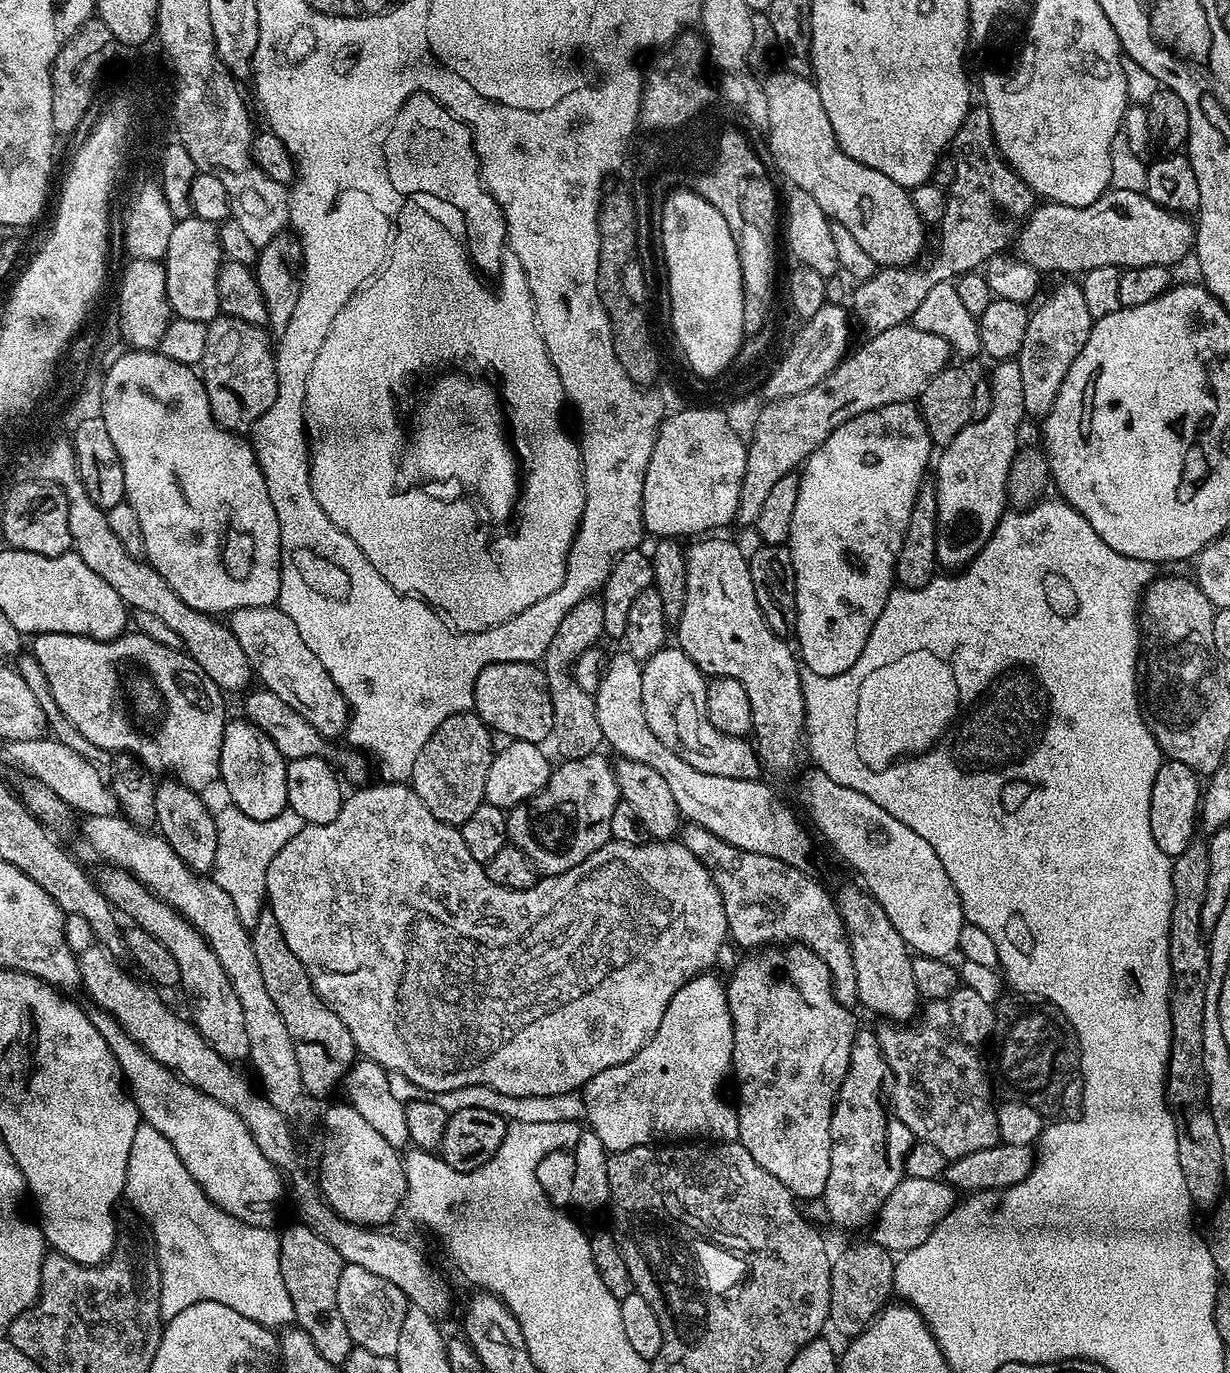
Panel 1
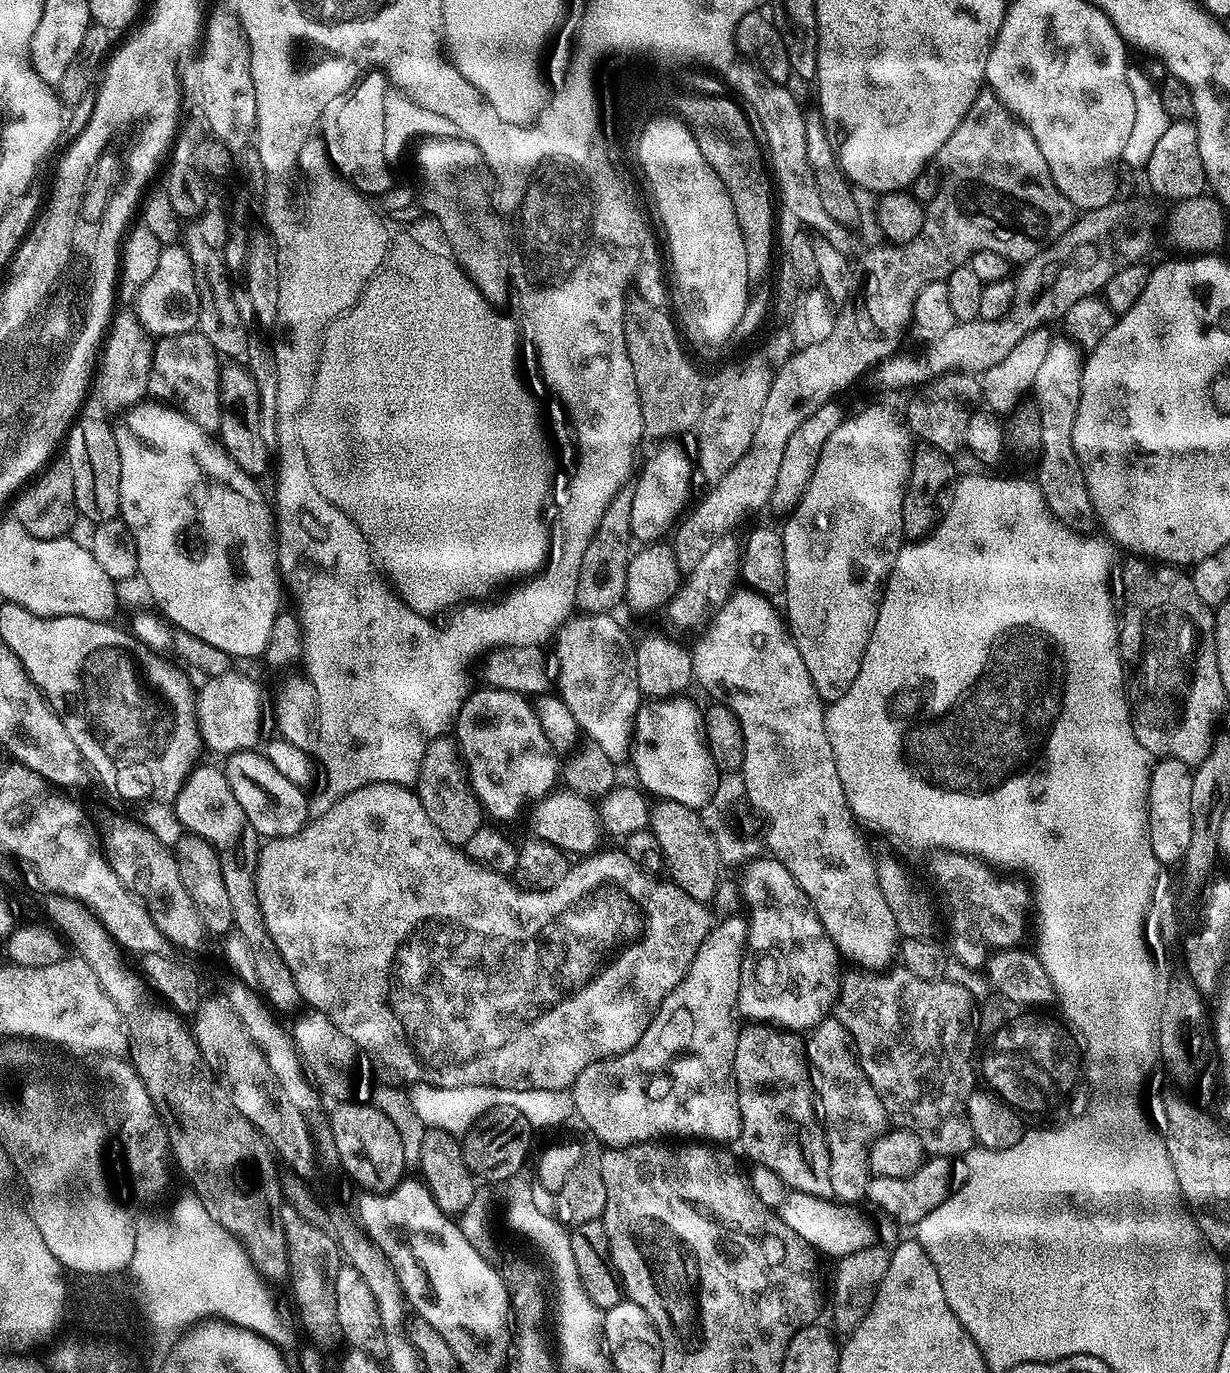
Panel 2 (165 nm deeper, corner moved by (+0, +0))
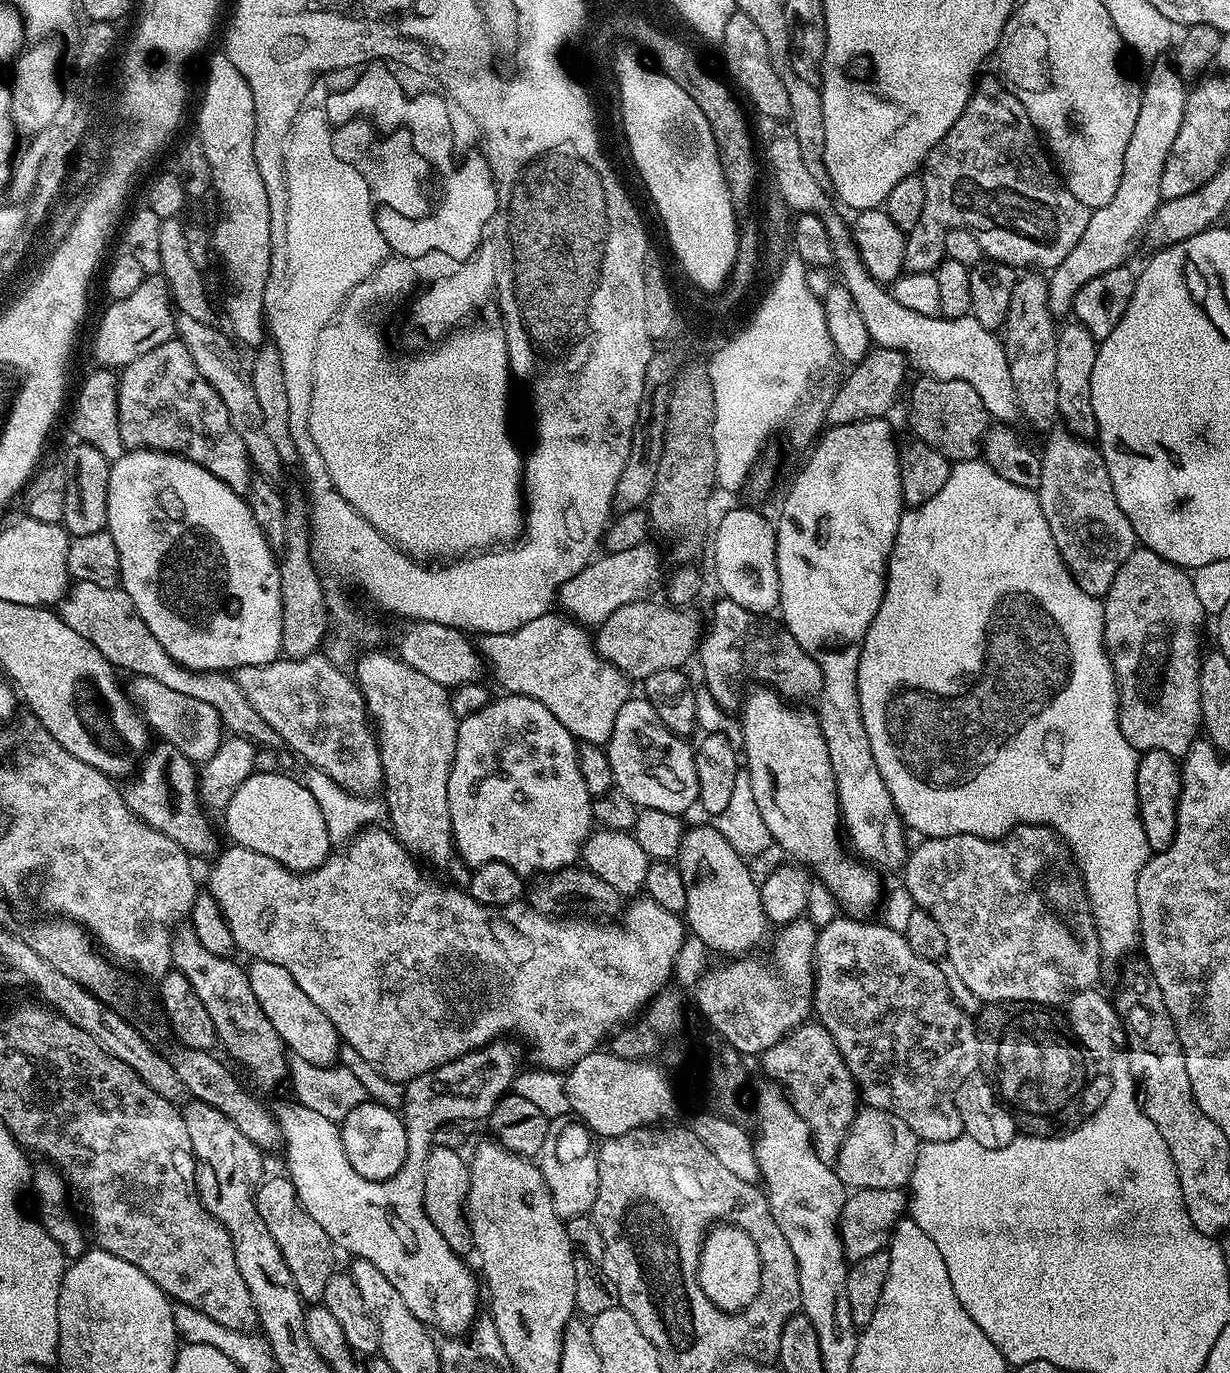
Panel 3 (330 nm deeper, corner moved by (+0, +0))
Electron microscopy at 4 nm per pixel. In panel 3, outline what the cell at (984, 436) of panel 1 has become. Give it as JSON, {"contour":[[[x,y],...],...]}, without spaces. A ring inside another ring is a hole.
{"contour":[[[1156,62],[1151,65],[1148,72],[1148,81],[1142,84],[1142,95],[1138,106],[1138,119],[1134,121],[1134,134],[1130,134],[1130,142],[1126,142],[1126,158],[1122,158],[1122,178],[1118,182],[1118,190],[1114,190],[1114,198],[1106,202],[1106,206],[1093,208],[1090,214],[1090,222],[1086,222],[1086,231],[1082,238],[1058,262],[1058,266],[1051,269],[1047,277],[1048,282],[1048,305],[1053,317],[1069,315],[1072,312],[1072,303],[1082,286],[1090,282],[1090,278],[1098,278],[1106,270],[1114,270],[1125,263],[1124,260],[1136,248],[1140,236],[1145,235],[1148,223],[1152,221],[1152,215],[1156,213],[1162,203],[1160,191],[1162,190],[1162,169],[1166,167],[1166,158],[1170,158],[1170,146],[1174,146],[1174,138],[1178,138],[1178,129],[1182,127],[1182,114],[1186,110],[1189,89],[1183,78],[1179,76],[1171,63]]]}

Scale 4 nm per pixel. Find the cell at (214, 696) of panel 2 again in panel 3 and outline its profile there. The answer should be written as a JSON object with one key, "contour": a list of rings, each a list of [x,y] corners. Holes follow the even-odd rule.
{"contour":[[[132,676],[130,682],[132,685],[127,685],[126,691],[134,705],[135,711],[139,712],[144,723],[148,725],[153,733],[160,735],[159,739],[165,744],[173,744],[178,750],[182,750],[182,754],[186,754],[186,758],[190,758],[194,762],[205,762],[219,749],[222,741],[222,723],[220,714],[214,706],[210,706],[210,702],[198,702],[198,698],[190,698],[186,694],[178,694],[178,690],[169,690],[167,686],[162,686],[162,682],[154,682],[154,678],[146,678],[145,676]]]}

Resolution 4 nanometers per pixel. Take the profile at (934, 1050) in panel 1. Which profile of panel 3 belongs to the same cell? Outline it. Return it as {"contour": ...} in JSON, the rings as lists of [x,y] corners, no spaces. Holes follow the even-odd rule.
{"contour":[[[837,915],[835,920],[823,925],[816,934],[816,958],[814,961],[814,1016],[815,1019],[832,1035],[846,1066],[856,1079],[856,1086],[863,1103],[870,1108],[886,1110],[894,1114],[894,1118],[902,1118],[910,1130],[914,1130],[916,1139],[921,1142],[937,1144],[950,1142],[964,1135],[962,1118],[956,1105],[956,1091],[964,1081],[965,1076],[977,1075],[980,1067],[980,1039],[976,1033],[975,1019],[963,1012],[961,1005],[950,994],[946,986],[946,978],[942,974],[940,964],[934,960],[918,958],[914,950],[910,950],[910,942],[906,942],[903,932],[887,928],[882,922],[863,924],[863,919],[849,918],[847,915]]]}

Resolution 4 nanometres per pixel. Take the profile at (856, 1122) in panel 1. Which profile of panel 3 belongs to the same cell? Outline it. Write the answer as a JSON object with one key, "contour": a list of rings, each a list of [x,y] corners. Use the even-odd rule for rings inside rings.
{"contour":[[[805,1022],[778,1042],[774,1042],[774,1046],[767,1048],[762,1053],[763,1060],[764,1072],[768,1075],[765,1077],[779,1085],[784,1095],[791,1100],[797,1114],[808,1123],[808,1130],[812,1135],[812,1145],[818,1158],[822,1158],[822,1162],[832,1164],[846,1138],[848,1127],[852,1125],[852,1119],[856,1117],[858,1111],[856,1079],[852,1077],[852,1071],[846,1066],[834,1038],[819,1022]]]}

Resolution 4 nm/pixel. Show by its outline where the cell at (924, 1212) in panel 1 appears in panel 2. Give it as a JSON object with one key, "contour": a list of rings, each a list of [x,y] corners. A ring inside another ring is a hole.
{"contour":[[[753,1167],[750,1172],[752,1189],[758,1198],[773,1212],[798,1238],[802,1238],[817,1253],[824,1252],[831,1258],[839,1258],[846,1254],[854,1254],[854,1250],[866,1250],[871,1244],[877,1243],[876,1228],[868,1221],[864,1212],[859,1212],[857,1205],[852,1202],[841,1202],[835,1198],[806,1194],[802,1190],[794,1190],[774,1170]]]}

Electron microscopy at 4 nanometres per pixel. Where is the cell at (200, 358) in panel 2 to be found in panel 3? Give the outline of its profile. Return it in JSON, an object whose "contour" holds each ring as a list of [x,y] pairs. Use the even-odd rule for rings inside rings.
{"contour":[[[179,338],[162,342],[162,346],[154,346],[154,350],[146,350],[146,354],[124,365],[118,376],[116,401],[118,430],[125,449],[152,448],[156,452],[174,452],[177,456],[185,456],[198,466],[210,470],[210,474],[226,482],[230,490],[244,494],[251,489],[254,468],[249,461],[242,438],[234,430],[230,414],[226,410],[226,403],[222,402],[214,386],[199,373],[190,350],[186,350],[186,346]]]}

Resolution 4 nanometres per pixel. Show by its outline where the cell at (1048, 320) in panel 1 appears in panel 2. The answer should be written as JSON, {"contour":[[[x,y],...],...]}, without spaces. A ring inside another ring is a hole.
{"contour":[[[1053,339],[1048,345],[1046,356],[1042,358],[1042,363],[1038,365],[1038,372],[1034,374],[1034,382],[1030,389],[1031,399],[1034,401],[1040,421],[1042,422],[1042,450],[1035,465],[1036,476],[1034,482],[1042,490],[1046,498],[1048,508],[1060,520],[1071,525],[1079,525],[1079,520],[1084,520],[1087,516],[1093,515],[1092,503],[1088,497],[1088,487],[1084,482],[1084,475],[1078,462],[1078,454],[1074,450],[1072,441],[1072,430],[1074,428],[1074,418],[1077,414],[1078,398],[1080,397],[1080,379],[1082,378],[1082,352],[1071,339]]]}

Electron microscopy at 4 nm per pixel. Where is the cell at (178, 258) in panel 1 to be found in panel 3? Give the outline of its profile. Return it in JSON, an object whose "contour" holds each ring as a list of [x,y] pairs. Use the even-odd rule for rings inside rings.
{"contour":[[[148,274],[144,281],[134,290],[134,294],[129,294],[127,298],[112,300],[109,308],[105,310],[104,317],[100,320],[100,329],[96,332],[96,364],[107,366],[112,370],[123,369],[124,365],[134,362],[146,350],[154,350],[154,346],[162,346],[162,342],[173,339],[176,336],[177,311],[172,302],[172,294],[168,291],[168,284],[163,275]]]}

